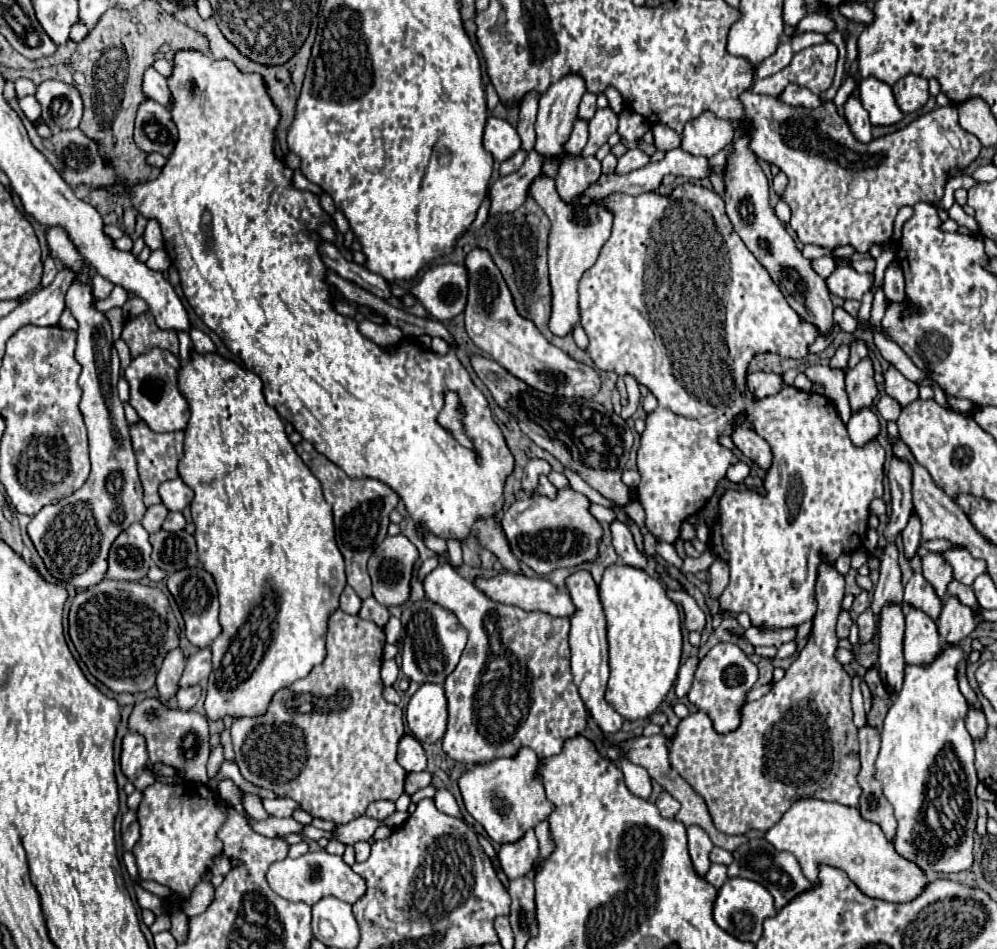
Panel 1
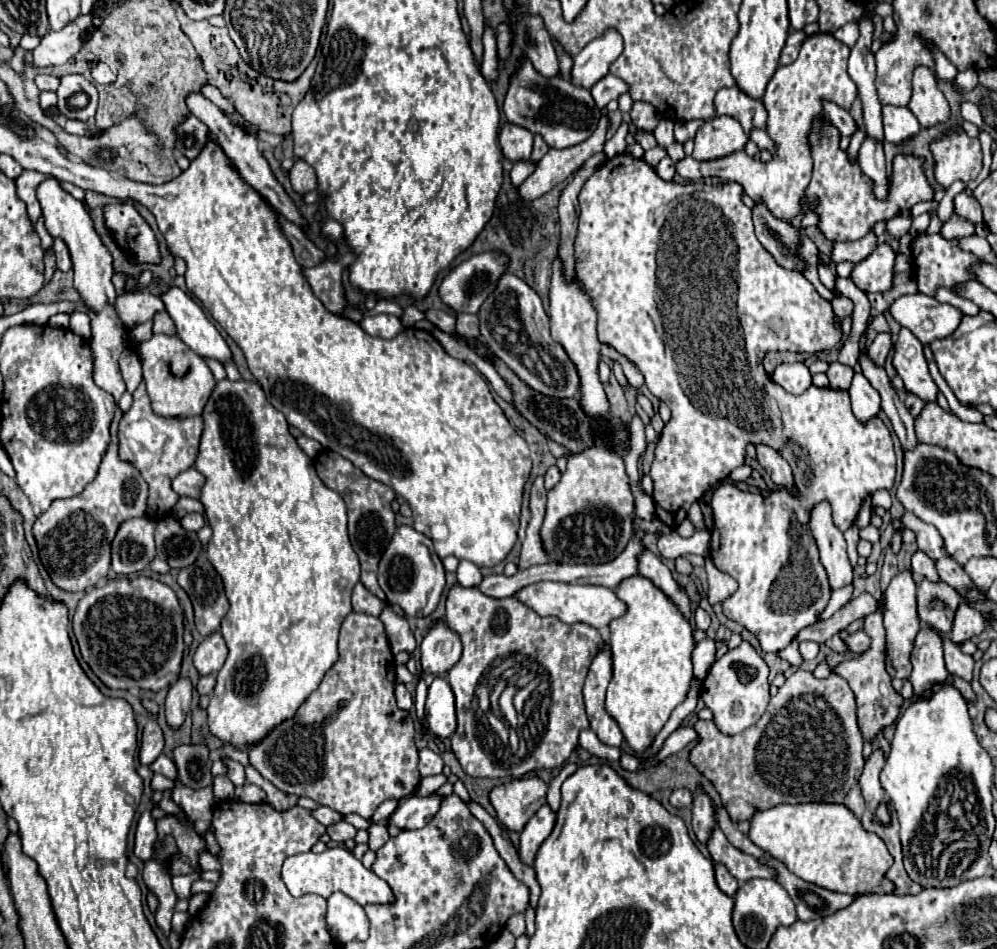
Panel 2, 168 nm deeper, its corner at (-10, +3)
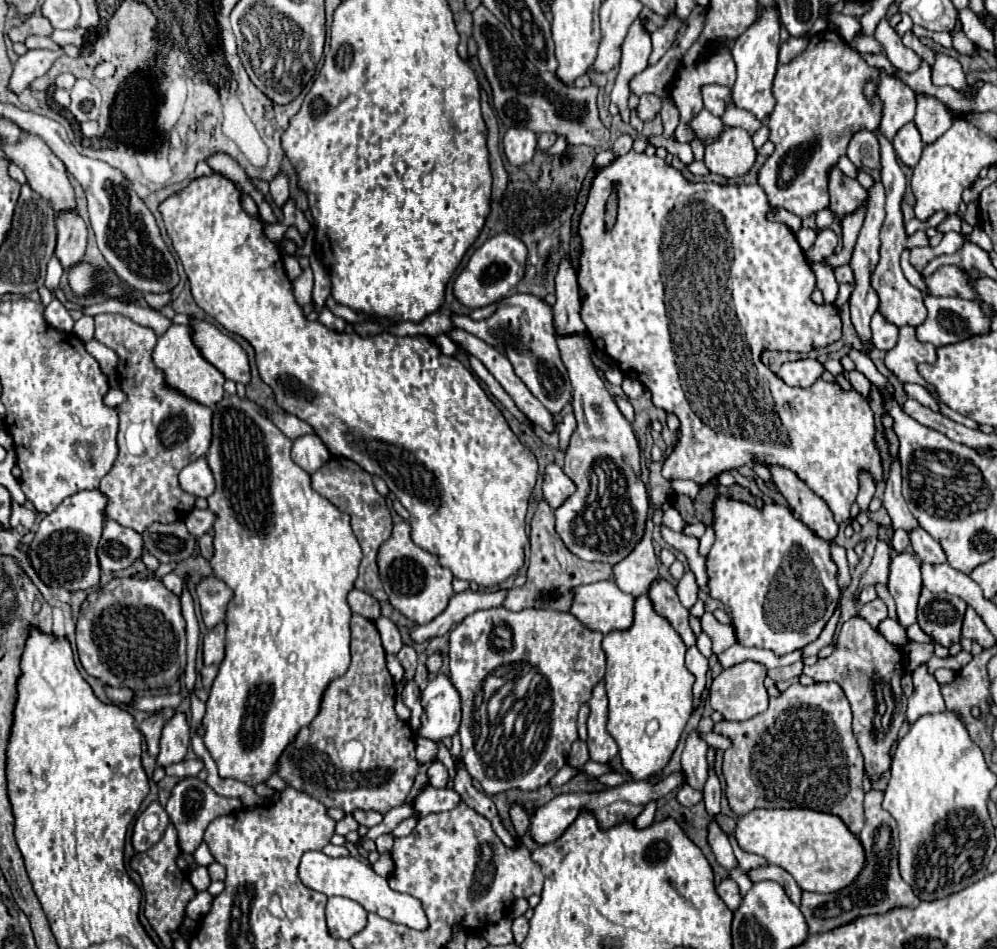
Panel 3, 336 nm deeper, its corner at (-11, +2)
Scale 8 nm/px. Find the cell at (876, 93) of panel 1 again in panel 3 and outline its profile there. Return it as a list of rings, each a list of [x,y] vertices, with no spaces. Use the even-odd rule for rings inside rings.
[[[906,123],[892,139],[892,145],[896,149],[896,155],[902,163],[914,167],[918,161],[920,161],[920,155],[922,155],[922,149],[924,149],[924,143],[922,143],[922,137],[916,129],[914,123]]]

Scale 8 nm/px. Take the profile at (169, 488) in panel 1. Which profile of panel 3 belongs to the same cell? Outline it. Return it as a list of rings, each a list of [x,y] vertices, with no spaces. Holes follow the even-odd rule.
[[[200,457],[198,461],[186,465],[178,475],[180,489],[194,497],[210,497],[214,493],[214,477],[206,463],[206,457]]]

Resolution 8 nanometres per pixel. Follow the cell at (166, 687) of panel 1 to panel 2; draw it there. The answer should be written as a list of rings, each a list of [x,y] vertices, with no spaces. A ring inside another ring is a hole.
[[[179,678],[169,688],[169,694],[165,700],[165,718],[173,730],[179,730],[181,724],[185,722],[185,716],[191,706],[191,692],[193,692],[193,686],[187,678]]]

